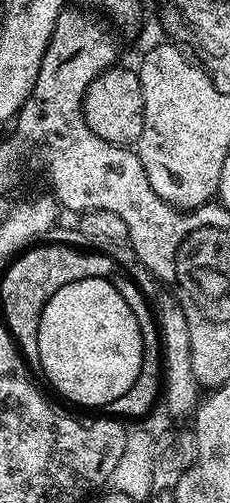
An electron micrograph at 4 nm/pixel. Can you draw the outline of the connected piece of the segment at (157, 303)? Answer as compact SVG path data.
M125 245L115 248L114 259L119 266L121 263L125 267L121 268L136 282L138 289L142 289L142 293L152 308L152 314L156 317L156 326L160 329L162 348L162 403L168 406L168 411L172 415L191 416L198 406L202 388L196 382L192 368L190 328L187 325L186 314L180 308L179 301L173 292L166 289L165 285L144 267L142 261L137 259L132 246Z

